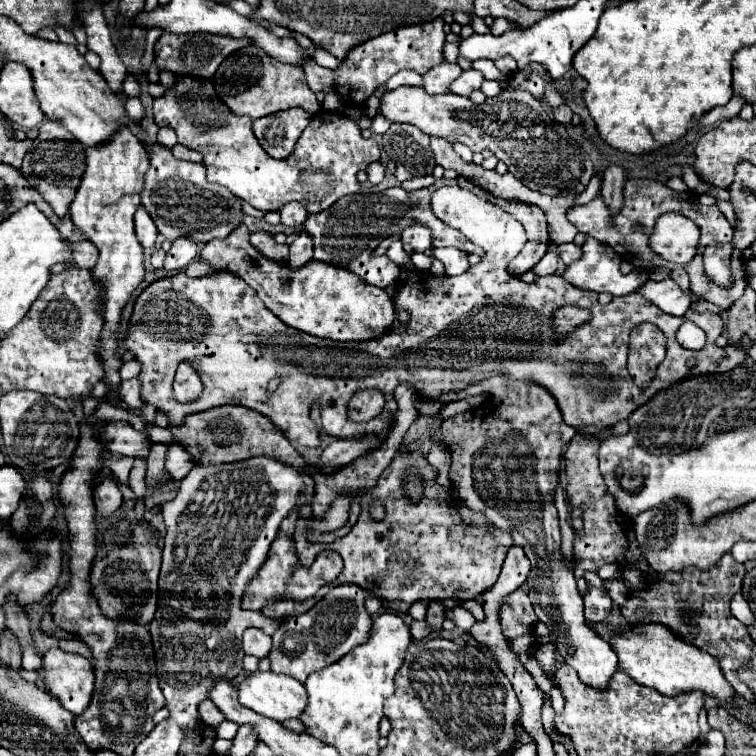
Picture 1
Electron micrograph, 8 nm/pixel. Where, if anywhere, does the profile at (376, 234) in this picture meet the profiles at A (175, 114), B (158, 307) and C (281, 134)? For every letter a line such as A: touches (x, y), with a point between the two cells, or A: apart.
A: touches (332, 203)
B: touches (446, 223)
C: apart

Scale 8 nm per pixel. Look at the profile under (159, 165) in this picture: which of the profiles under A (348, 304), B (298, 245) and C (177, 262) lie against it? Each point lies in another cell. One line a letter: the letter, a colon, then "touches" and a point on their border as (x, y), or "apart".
A: touches (225, 236)
B: apart
C: touches (185, 237)

